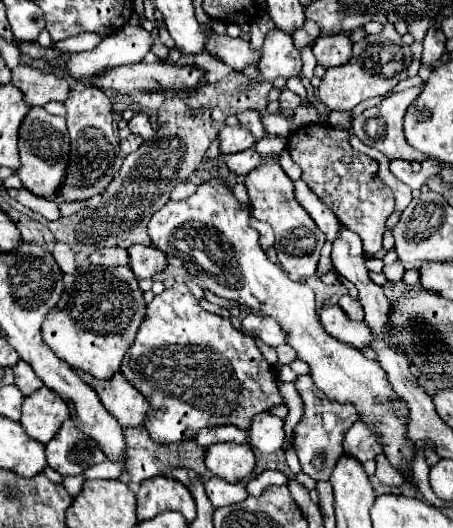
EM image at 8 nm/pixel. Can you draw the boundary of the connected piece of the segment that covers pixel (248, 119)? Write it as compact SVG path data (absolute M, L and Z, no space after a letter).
M247 110L247 112L241 112L239 116L239 124L243 128L247 128L249 132L253 132L253 136L259 140L265 136L265 128L261 124L261 118L259 118L259 112L257 110Z

